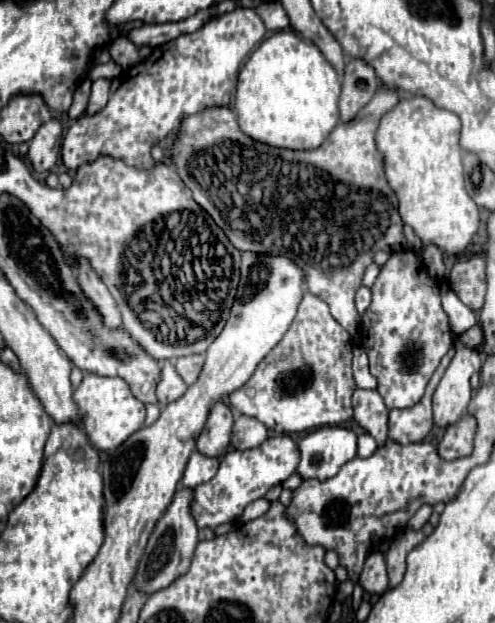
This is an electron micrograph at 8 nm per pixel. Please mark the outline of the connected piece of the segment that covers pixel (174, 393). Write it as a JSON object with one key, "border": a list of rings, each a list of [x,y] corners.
{"border":[[[163,362],[161,366],[161,380],[157,384],[157,398],[159,406],[167,406],[169,402],[181,398],[187,390],[187,384],[181,380],[181,376],[175,372],[175,366],[171,362]]]}

